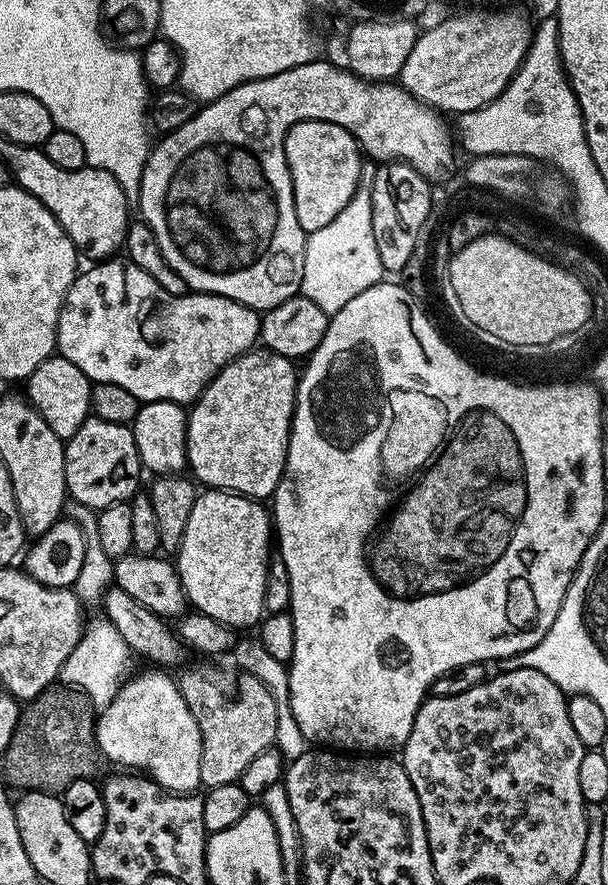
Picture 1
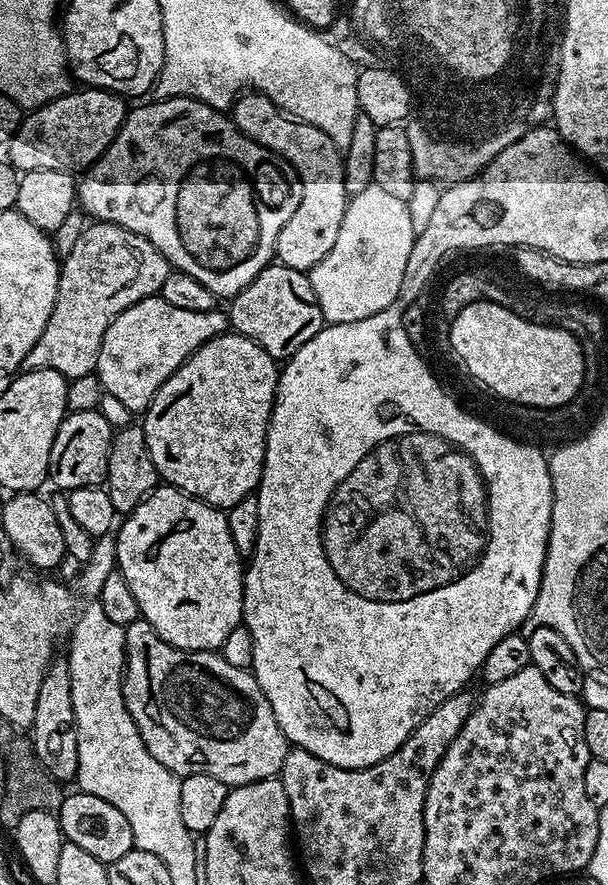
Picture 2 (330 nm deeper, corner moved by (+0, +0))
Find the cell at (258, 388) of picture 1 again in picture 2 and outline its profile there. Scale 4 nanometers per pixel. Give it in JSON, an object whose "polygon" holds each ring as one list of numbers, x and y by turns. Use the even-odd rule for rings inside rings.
{"polygon":[[235,334,216,336,203,344,170,378,166,378,142,416,146,446,161,481,205,504,227,510,253,495,264,469,268,423,276,404,278,364,262,346]]}

